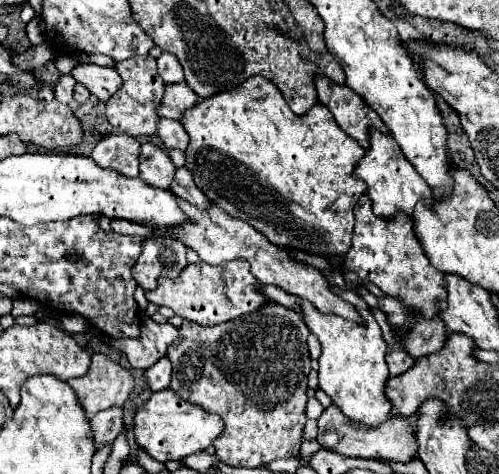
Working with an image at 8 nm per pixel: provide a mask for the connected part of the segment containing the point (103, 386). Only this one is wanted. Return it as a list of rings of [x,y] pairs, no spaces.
[[[103,353],[91,355],[91,367],[87,375],[67,381],[85,407],[91,419],[97,411],[123,407],[133,393],[133,375]]]

